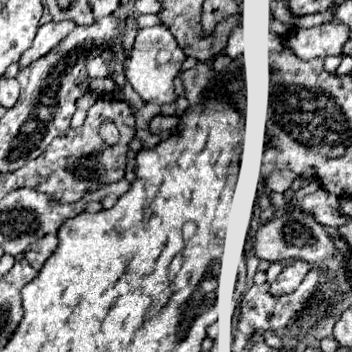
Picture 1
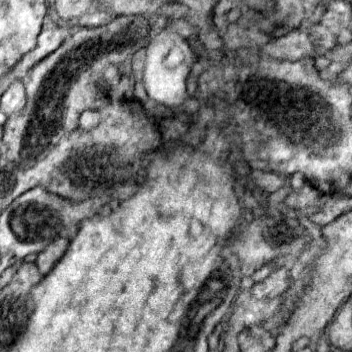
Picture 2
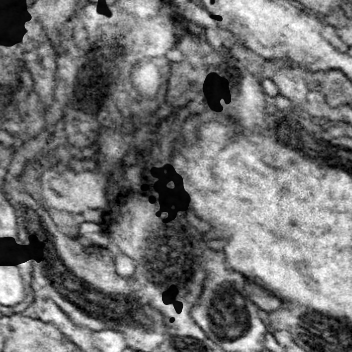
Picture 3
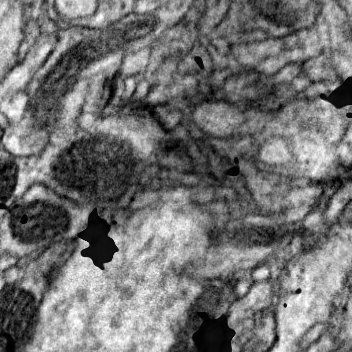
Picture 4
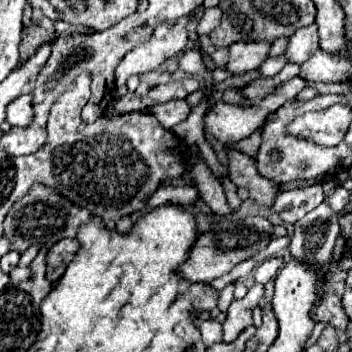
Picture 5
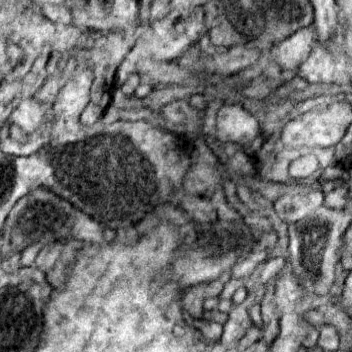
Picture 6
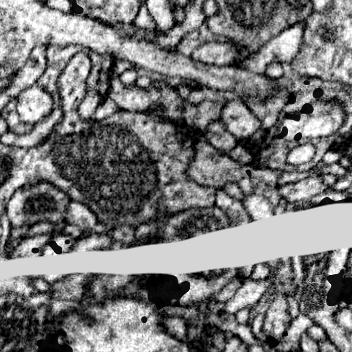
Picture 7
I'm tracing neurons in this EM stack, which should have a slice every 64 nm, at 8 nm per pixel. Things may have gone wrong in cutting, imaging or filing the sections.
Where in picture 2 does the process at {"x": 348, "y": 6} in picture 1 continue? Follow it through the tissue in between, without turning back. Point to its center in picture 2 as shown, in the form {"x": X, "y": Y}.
{"x": 342, "y": 25}

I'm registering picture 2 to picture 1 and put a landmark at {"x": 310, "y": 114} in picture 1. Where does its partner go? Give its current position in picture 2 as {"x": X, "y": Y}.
{"x": 303, "y": 113}

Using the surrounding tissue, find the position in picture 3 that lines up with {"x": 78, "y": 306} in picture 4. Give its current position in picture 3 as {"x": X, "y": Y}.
{"x": 311, "y": 268}

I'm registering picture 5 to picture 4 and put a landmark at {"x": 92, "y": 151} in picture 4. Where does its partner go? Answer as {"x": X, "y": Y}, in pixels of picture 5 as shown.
{"x": 92, "y": 151}

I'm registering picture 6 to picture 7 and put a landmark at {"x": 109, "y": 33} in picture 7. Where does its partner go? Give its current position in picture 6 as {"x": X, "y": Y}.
{"x": 111, "y": 45}

